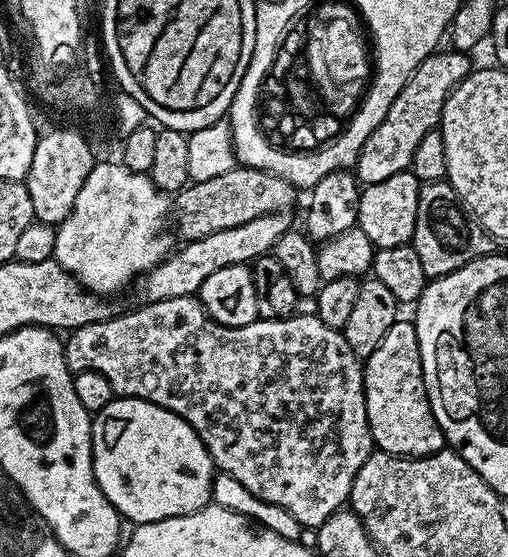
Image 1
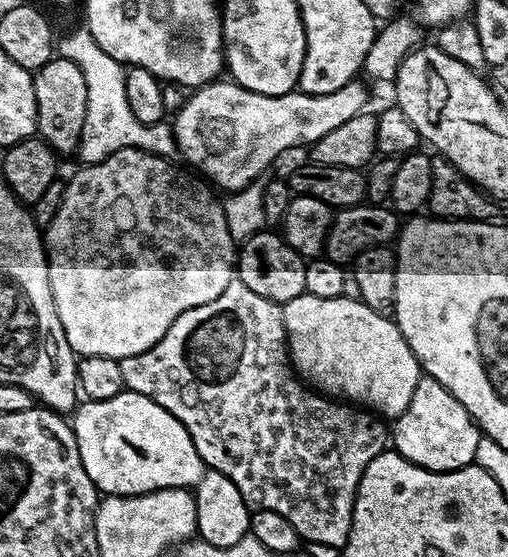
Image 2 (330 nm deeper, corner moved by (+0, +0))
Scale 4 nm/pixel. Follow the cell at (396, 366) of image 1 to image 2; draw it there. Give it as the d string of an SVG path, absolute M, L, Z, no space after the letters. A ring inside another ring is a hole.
M424 374L418 386L414 386L414 394L410 394L410 406L406 406L391 425L390 444L411 464L431 472L453 472L469 467L475 461L481 435L466 406L462 406L462 402L458 402L442 382Z

